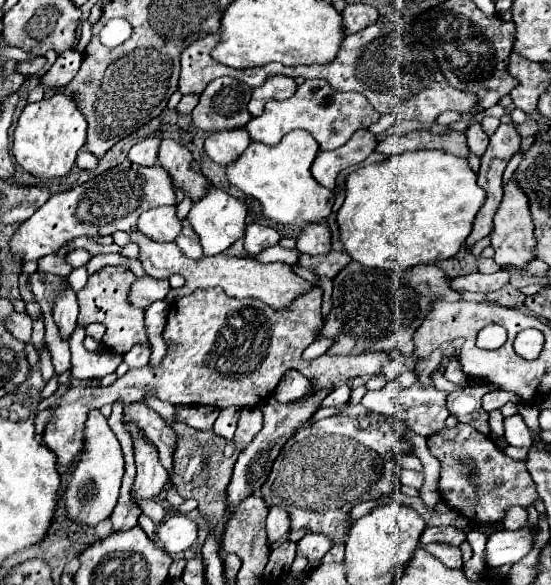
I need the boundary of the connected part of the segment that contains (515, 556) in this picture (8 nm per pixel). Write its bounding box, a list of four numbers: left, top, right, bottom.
[485,526,533,568]

